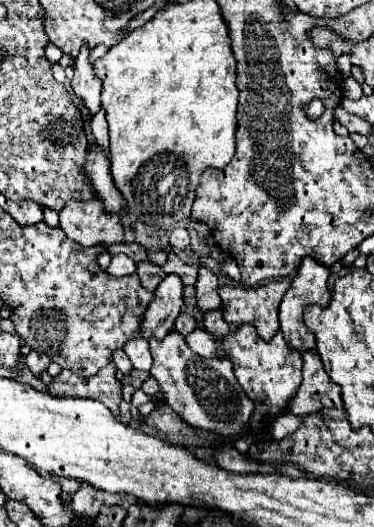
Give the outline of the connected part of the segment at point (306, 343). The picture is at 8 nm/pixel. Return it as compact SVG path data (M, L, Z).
M305 256L305 260L301 260L301 264L297 266L297 274L291 282L291 288L285 292L283 296L283 302L279 306L279 322L281 322L281 332L285 336L285 340L293 346L293 348L299 348L299 350L313 350L315 348L315 336L313 332L305 326L303 322L303 308L307 304L319 304L319 306L325 306L331 298L329 290L327 290L327 280L329 280L331 272L329 272L329 266L325 264L317 264L313 262L309 256Z

